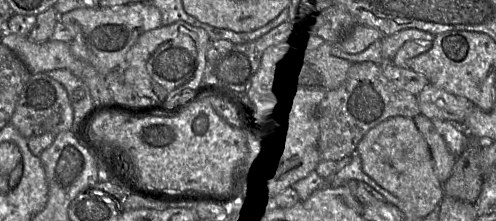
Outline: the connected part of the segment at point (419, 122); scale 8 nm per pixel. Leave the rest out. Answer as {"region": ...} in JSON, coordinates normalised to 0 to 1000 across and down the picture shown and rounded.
{"region":[[[845,516],[833,543],[863,652],[875,733],[877,787],[893,837],[909,792],[919,710],[905,683],[895,629],[879,593],[867,538]]]}

